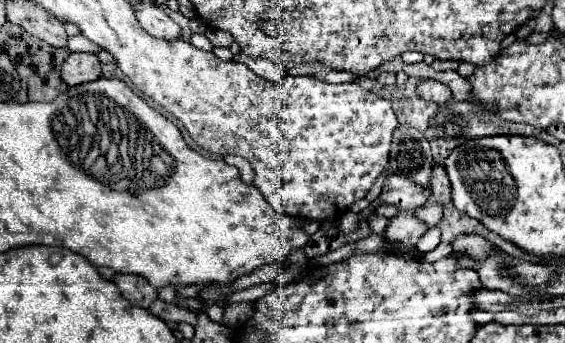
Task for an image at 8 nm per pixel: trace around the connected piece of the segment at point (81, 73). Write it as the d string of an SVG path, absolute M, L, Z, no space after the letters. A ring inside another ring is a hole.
M71 53L63 63L61 77L69 87L97 81L101 77L101 61L93 53Z

